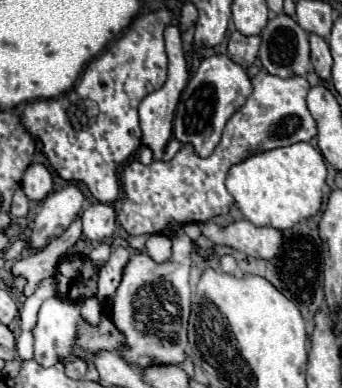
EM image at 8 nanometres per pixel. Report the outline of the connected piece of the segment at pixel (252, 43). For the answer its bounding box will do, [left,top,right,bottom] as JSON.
[229,31,261,67]

